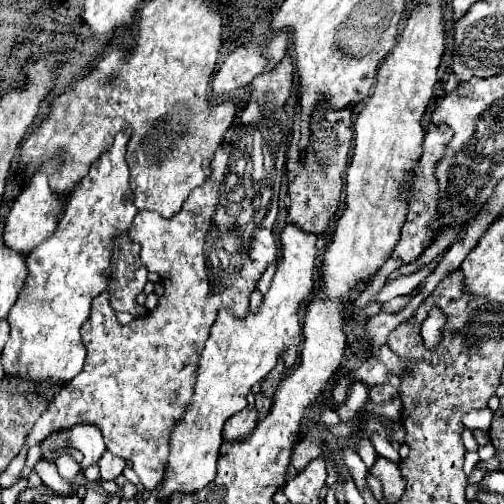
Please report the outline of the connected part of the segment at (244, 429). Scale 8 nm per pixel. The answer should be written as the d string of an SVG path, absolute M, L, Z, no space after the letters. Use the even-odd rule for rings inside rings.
M255 405L245 407L243 411L235 413L223 429L223 439L227 441L235 441L235 439L247 439L247 435L251 435L251 431L255 429L259 421L259 411L255 409Z

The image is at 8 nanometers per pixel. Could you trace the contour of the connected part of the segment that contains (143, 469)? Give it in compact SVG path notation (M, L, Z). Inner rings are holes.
M273 95L265 97L267 101L249 101L239 117L239 131L233 141L221 141L211 159L211 175L205 187L195 189L195 193L183 203L181 211L170 219L165 219L154 211L139 211L129 229L131 241L141 245L141 263L153 273L159 275L165 285L165 295L159 299L157 309L143 317L119 325L115 311L109 305L109 295L101 293L93 301L91 317L81 327L83 345L87 347L87 359L79 375L61 389L61 393L49 403L47 411L37 419L33 431L27 435L27 445L43 441L47 435L67 429L79 423L97 425L105 437L107 449L123 459L133 463L133 471L139 475L145 489L153 491L163 475L169 457L169 437L175 425L183 419L185 411L191 405L199 369L199 357L203 353L211 325L217 319L219 309L231 307L237 315L245 315L249 309L249 295L255 289L261 273L277 261L277 241L273 239L273 223L277 217L279 187L283 179L283 169L287 161L287 149L291 141L291 123L287 123L285 107L269 109L269 103L275 101ZM229 233L241 233L241 247L227 247Z

